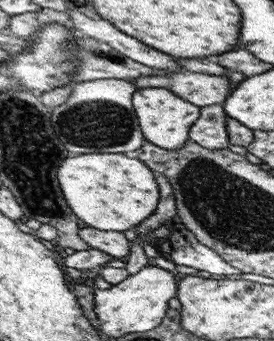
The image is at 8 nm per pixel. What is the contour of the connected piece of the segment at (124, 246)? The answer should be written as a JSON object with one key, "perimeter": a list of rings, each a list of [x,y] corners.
{"perimeter":[[[81,226],[78,234],[91,248],[113,258],[125,260],[125,255],[129,255],[131,242],[127,240],[123,232],[101,231],[89,226]]]}

